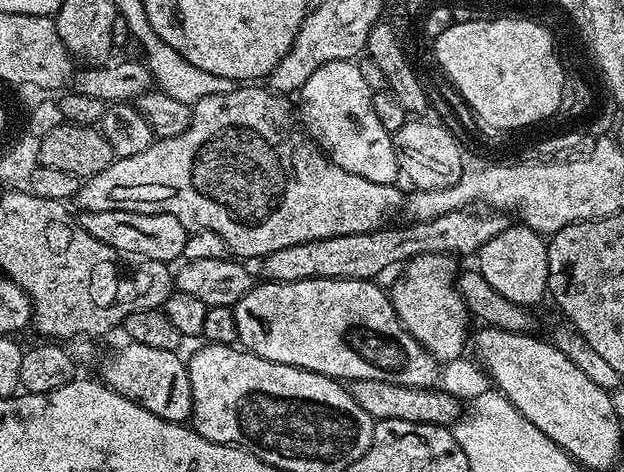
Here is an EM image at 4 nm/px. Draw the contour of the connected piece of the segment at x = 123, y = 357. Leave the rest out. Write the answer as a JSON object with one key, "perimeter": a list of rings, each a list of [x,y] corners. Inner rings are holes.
{"perimeter":[[[131,341],[125,342],[125,347],[120,347],[104,363],[104,376],[102,382],[111,391],[118,392],[122,397],[134,401],[142,409],[154,413],[171,423],[187,424],[192,418],[192,394],[190,393],[190,377],[188,365],[175,351],[166,349],[150,349],[150,345],[138,345]]]}

